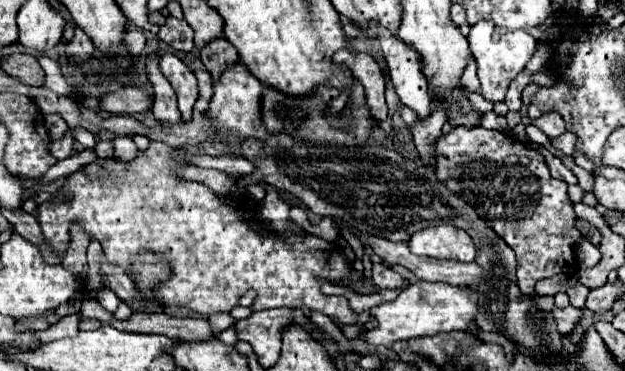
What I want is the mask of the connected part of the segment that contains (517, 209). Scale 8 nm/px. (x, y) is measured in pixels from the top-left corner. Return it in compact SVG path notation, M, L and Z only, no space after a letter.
M457 127L449 135L437 139L437 179L443 181L451 191L455 191L461 199L477 207L479 217L495 229L495 233L515 251L517 255L517 279L523 295L533 295L533 287L539 279L553 277L559 273L575 275L577 259L575 259L575 243L581 241L581 233L577 229L575 239L575 211L573 203L567 197L567 183L555 181L549 173L549 167L543 155L537 149L523 147L515 137L489 131L483 127Z

